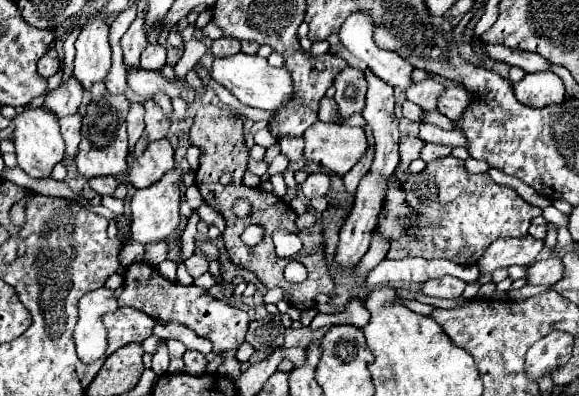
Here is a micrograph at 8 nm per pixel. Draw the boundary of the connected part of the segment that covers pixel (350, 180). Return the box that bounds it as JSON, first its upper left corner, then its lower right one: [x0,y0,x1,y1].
[342,125,375,196]

